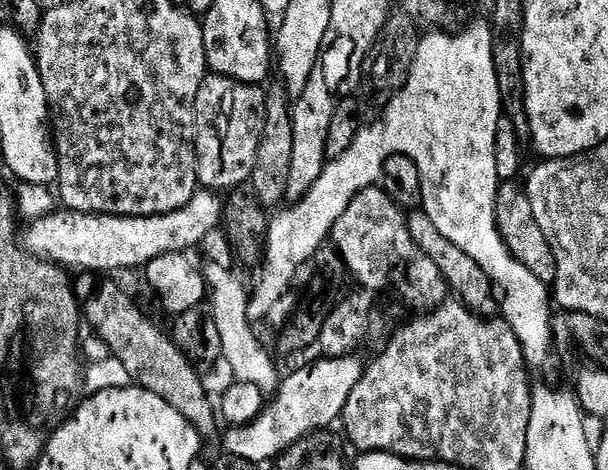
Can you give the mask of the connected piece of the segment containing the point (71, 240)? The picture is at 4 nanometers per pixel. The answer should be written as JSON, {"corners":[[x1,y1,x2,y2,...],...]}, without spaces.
{"corners":[[199,189,194,192,192,201,172,213,163,215,93,215,83,211,67,211,55,209,46,213,42,219,35,219,24,231,24,243,39,259,48,259,52,263,63,265,68,269,83,267,86,271,126,271,129,267,145,268,147,263,156,261,156,257,176,253,189,252,189,247,201,248,204,236,219,230,222,221,224,203,215,192,209,189]]}

